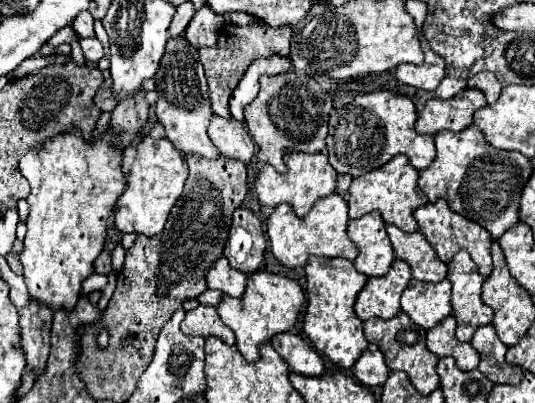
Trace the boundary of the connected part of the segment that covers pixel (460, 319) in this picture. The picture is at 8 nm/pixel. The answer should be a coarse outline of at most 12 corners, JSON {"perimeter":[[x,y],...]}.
{"perimeter":[[468,252],[448,264],[456,338],[468,342],[494,314]]}

